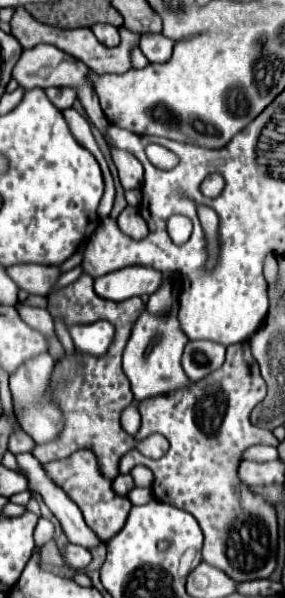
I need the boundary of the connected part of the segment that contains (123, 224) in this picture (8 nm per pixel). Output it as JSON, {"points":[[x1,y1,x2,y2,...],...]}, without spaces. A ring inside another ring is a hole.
{"points":[[130,205,120,213,118,225,120,225,120,229,122,229,126,235,130,235,130,237,134,237,134,239,142,239,142,237,148,235,146,221,144,221,144,219,140,217,140,213,138,213,134,207,130,207]]}

